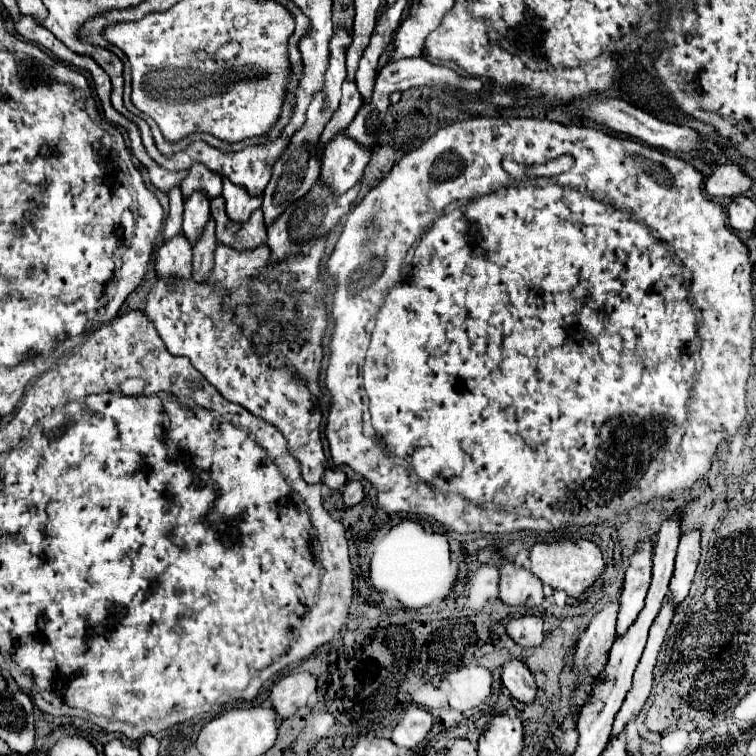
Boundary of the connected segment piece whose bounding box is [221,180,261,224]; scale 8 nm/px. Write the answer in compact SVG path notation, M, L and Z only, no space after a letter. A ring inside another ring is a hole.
M223 182L223 194L225 198L225 210L227 210L227 216L233 220L233 222L247 222L249 216L253 214L253 210L261 208L261 196L253 198L249 196L241 186L235 186L231 182Z

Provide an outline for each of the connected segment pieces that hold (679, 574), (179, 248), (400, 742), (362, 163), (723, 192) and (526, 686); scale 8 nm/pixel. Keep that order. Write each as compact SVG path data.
M691 532L691 534L685 534L679 542L679 552L677 552L675 570L673 570L675 574L673 574L673 580L669 582L671 586L669 586L667 598L671 598L675 606L679 606L687 598L697 564L699 564L699 532Z
M183 234L171 238L157 250L157 278L191 278L191 246Z
M409 706L409 708L405 708L403 718L395 726L391 740L397 746L411 750L425 740L425 736L429 734L432 726L433 720L431 720L431 714L427 710L423 710L419 706Z
M339 134L327 144L321 158L319 180L331 188L333 196L341 196L359 182L367 162L369 150Z
M723 164L717 166L715 172L707 178L705 190L711 198L735 198L745 194L753 186L753 180L749 174L745 174L735 164Z
M511 660L503 666L501 682L515 700L519 700L523 704L531 704L535 700L535 694L537 694L535 678L529 672L529 668L525 664L521 664L519 660Z

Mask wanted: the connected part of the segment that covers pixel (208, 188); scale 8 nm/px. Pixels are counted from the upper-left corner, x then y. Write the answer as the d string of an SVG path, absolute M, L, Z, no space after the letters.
M193 164L185 182L181 184L181 194L187 200L193 192L205 192L209 200L217 198L221 194L221 176L207 170L203 164Z

